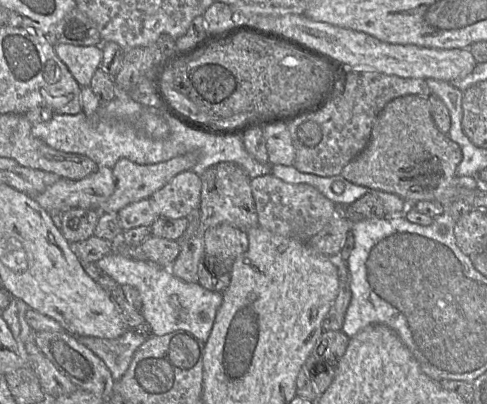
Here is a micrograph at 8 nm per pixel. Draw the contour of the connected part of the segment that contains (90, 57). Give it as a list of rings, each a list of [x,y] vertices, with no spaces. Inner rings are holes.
[[[58,44],[54,51],[79,86],[89,87],[96,70],[100,68],[103,60],[103,51],[100,46],[74,46]]]

